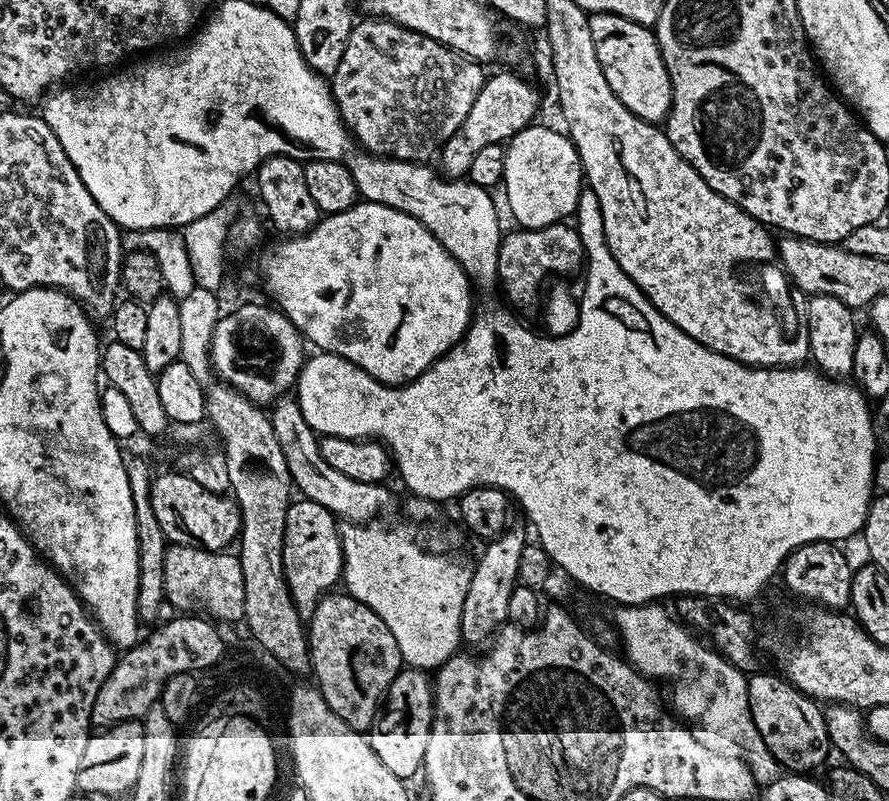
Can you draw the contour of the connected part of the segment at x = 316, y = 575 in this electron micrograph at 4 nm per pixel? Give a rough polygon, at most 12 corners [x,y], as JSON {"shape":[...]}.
{"shape":[[296,498],[282,566],[304,618],[341,583],[340,524]]}

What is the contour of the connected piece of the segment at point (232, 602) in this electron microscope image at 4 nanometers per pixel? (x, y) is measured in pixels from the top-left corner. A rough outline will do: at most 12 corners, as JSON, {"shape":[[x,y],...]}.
{"shape":[[169,544],[164,598],[243,621],[246,587],[228,550]]}

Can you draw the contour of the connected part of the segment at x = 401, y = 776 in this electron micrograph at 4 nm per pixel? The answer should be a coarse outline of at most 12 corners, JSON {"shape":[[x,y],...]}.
{"shape":[[427,671],[397,672],[367,733],[408,782],[424,767],[434,715]]}

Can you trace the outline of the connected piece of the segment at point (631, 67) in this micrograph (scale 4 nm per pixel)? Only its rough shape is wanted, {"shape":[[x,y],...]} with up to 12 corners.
{"shape":[[605,12],[588,21],[622,106],[667,121],[672,87],[655,31]]}

